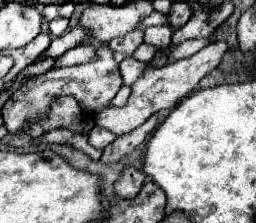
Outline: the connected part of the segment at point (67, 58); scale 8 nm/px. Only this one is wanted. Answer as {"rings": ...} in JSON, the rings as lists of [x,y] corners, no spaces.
{"rings":[[[81,45],[65,52],[61,57],[57,58],[53,69],[65,66],[73,66],[77,64],[85,64],[93,61],[96,57],[96,48],[88,45]]]}

